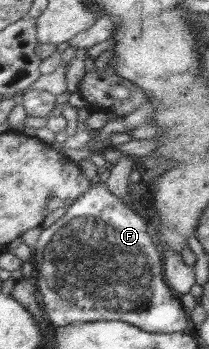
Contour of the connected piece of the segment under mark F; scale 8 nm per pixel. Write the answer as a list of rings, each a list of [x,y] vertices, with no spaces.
[[[105,183],[91,184],[51,227],[39,236],[31,252],[34,265],[33,282],[41,293],[43,309],[53,326],[97,320],[124,321],[142,330],[157,333],[183,332],[189,324],[180,298],[173,296],[164,278],[162,249],[155,242],[150,226],[134,211],[115,197]]]

